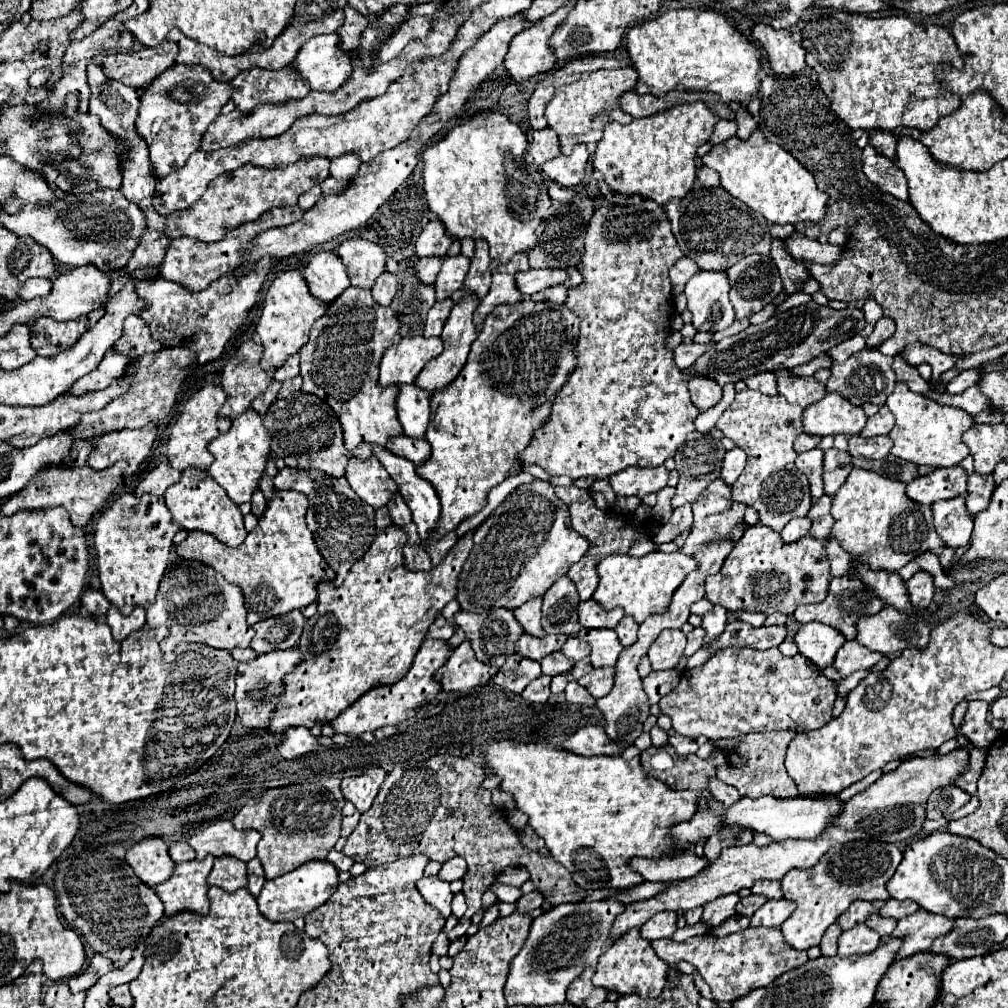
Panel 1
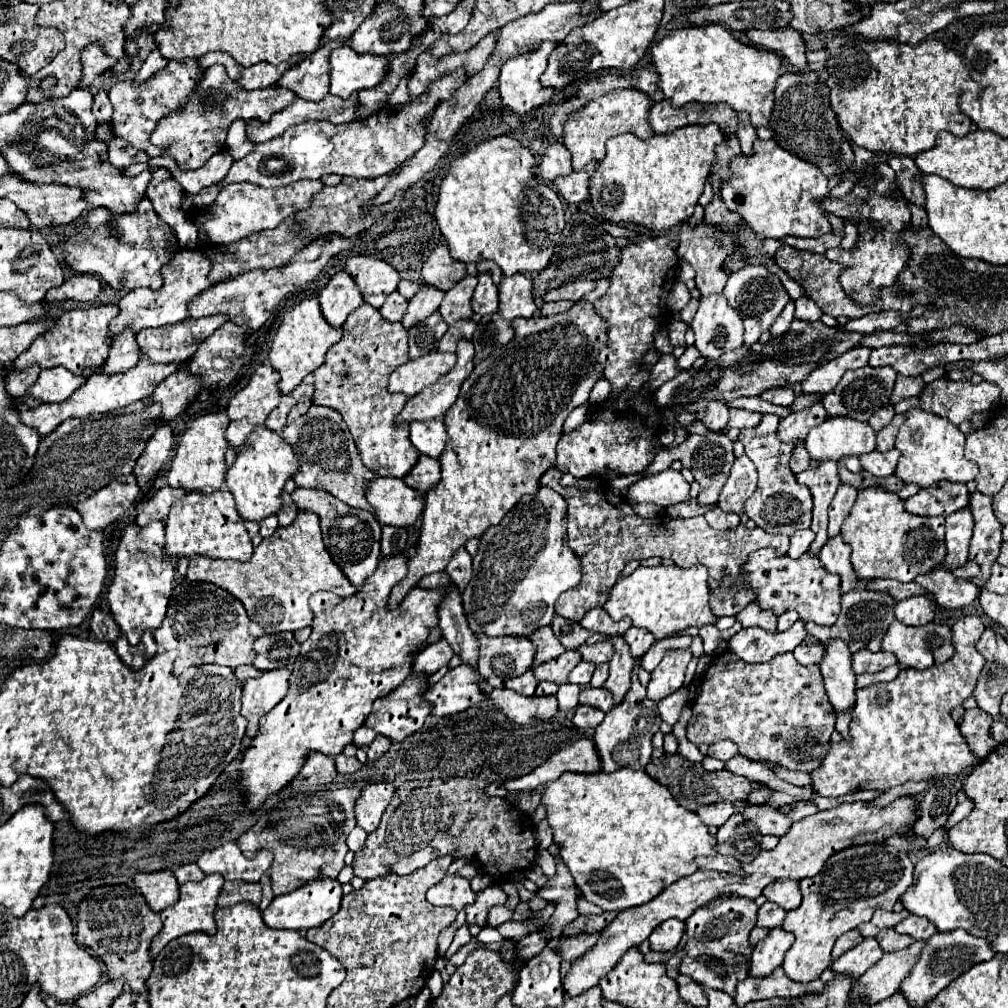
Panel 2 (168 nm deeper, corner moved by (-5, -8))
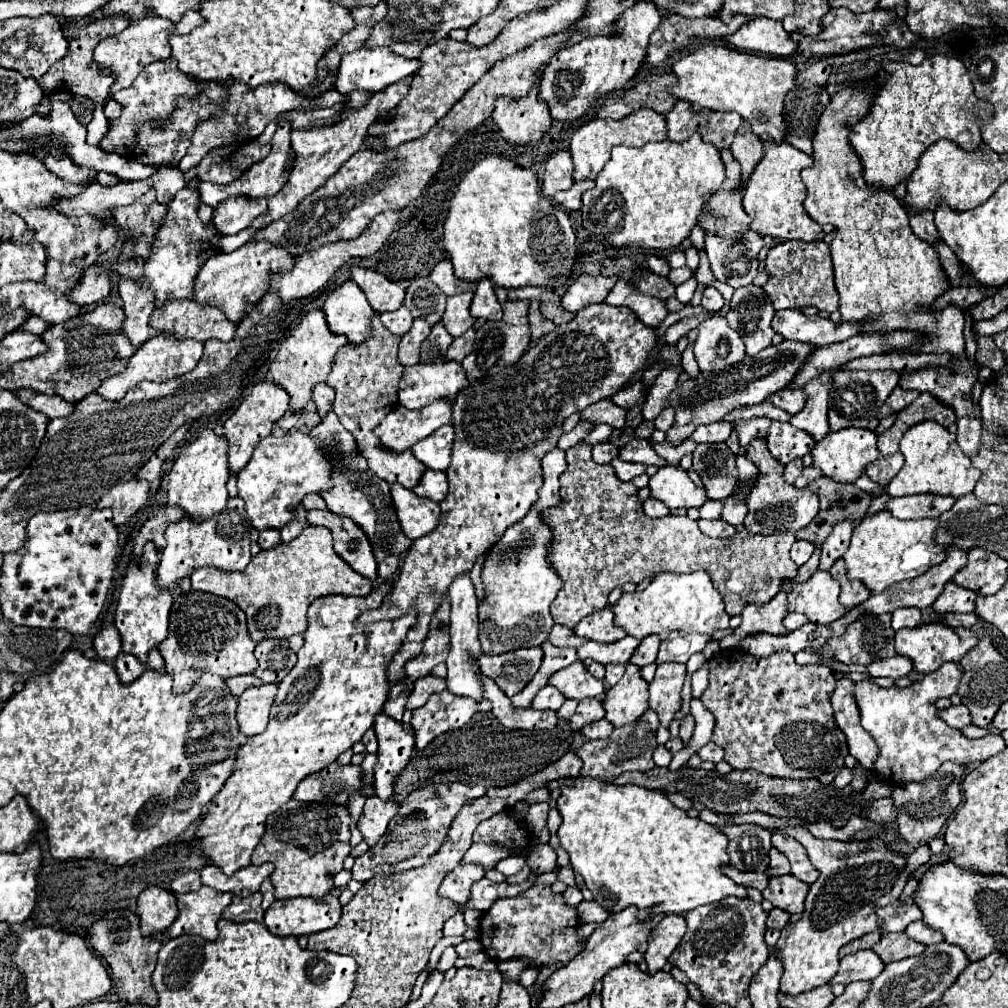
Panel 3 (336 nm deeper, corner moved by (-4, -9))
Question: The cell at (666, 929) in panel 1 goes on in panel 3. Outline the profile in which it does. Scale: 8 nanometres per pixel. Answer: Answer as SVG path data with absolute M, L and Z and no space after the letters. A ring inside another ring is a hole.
M666 915L650 933L648 937L648 951L644 953L648 973L654 975L664 967L670 953L678 947L680 939L684 937L686 921L682 915Z

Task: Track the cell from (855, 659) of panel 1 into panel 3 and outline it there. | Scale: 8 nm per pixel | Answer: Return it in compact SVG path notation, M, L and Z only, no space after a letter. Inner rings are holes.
M894 655L890 659L880 659L880 661L868 663L866 669L874 677L892 677L892 679L898 679L898 677L908 675L912 671L912 663L910 663L910 659L906 659L902 655Z

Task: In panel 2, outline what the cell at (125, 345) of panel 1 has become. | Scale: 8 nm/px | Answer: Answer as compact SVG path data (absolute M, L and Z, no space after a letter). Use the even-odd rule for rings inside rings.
M213 314L203 318L187 318L175 326L163 326L159 330L139 330L137 342L141 354L147 354L151 362L183 362L189 360L197 346L227 322L227 314Z

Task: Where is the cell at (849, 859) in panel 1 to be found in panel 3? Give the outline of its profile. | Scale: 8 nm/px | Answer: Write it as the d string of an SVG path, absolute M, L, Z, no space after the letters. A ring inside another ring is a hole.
M770 829L782 831L798 839L812 857L812 865L820 871L818 881L810 885L804 911L792 915L790 923L780 931L776 943L778 957L784 963L784 975L780 981L782 993L804 993L820 985L830 983L838 973L838 949L852 939L858 939L870 931L878 929L876 905L872 901L884 901L888 891L904 889L904 881L910 879L906 873L906 853L894 855L890 847L882 847L878 841L858 843L858 841L824 841L810 835L806 829Z

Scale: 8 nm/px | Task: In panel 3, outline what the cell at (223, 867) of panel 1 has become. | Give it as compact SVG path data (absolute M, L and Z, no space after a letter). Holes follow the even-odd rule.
M254 893L250 897L234 897L232 903L222 911L222 917L232 921L262 921L264 911L260 907L260 893ZM240 911L240 913L234 913Z

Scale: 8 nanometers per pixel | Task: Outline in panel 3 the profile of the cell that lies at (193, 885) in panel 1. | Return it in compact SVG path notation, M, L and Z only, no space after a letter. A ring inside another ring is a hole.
M202 885L198 891L178 895L178 919L164 931L166 939L190 933L204 939L216 939L218 929L216 921L222 915L222 909L232 901L230 893L218 893L212 887Z

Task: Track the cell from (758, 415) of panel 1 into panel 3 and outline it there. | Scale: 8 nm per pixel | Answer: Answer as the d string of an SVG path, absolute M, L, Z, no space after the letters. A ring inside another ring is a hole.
M764 437L754 439L746 447L746 457L760 471L758 481L750 493L750 499L748 499L748 515L744 519L746 531L760 533L760 535L772 535L772 533L788 533L788 531L796 533L802 527L806 527L818 513L818 495L814 491L808 491L808 489L796 489L794 485L790 485L782 479L784 465L778 463L770 455Z

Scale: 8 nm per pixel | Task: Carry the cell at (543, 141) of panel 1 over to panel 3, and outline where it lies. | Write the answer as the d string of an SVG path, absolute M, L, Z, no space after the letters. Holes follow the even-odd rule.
M558 151L546 161L542 193L546 197L552 197L556 191L570 189L572 185L574 185L574 179L572 179L572 157L570 157L568 151Z

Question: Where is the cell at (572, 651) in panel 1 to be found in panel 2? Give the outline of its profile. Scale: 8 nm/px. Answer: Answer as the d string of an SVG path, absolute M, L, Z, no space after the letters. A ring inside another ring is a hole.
M603 640L603 642L597 642L593 646L581 646L577 648L581 654L583 654L583 660L589 660L589 662L595 662L595 664L601 664L601 662L609 662L615 654L615 648L613 648L613 642L609 640Z

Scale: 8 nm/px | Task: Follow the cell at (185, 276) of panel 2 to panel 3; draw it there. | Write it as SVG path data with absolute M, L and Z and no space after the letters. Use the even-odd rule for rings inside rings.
M268 241L246 243L244 247L232 253L216 253L212 255L198 271L194 279L194 301L208 307L218 307L226 313L226 317L238 323L244 317L244 311L258 303L268 291L268 273L270 271L290 271L294 267L294 257L286 253L286 249L276 247Z

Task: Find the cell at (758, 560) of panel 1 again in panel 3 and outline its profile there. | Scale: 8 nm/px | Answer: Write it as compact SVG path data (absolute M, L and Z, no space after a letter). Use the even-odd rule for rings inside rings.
M818 569L808 581L802 583L794 583L794 579L788 579L782 583L780 589L786 591L788 611L798 611L812 623L834 623L846 613L846 607L838 603L840 583L832 579L828 571Z

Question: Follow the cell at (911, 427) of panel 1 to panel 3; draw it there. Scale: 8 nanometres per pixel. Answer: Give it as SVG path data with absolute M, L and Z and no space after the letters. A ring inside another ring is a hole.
M922 421L910 427L906 435L900 439L900 453L904 455L906 463L886 487L886 491L892 497L938 493L938 495L952 495L958 499L964 497L966 493L972 493L976 481L980 479L980 471L972 467L970 459L958 447L956 435L936 421Z

